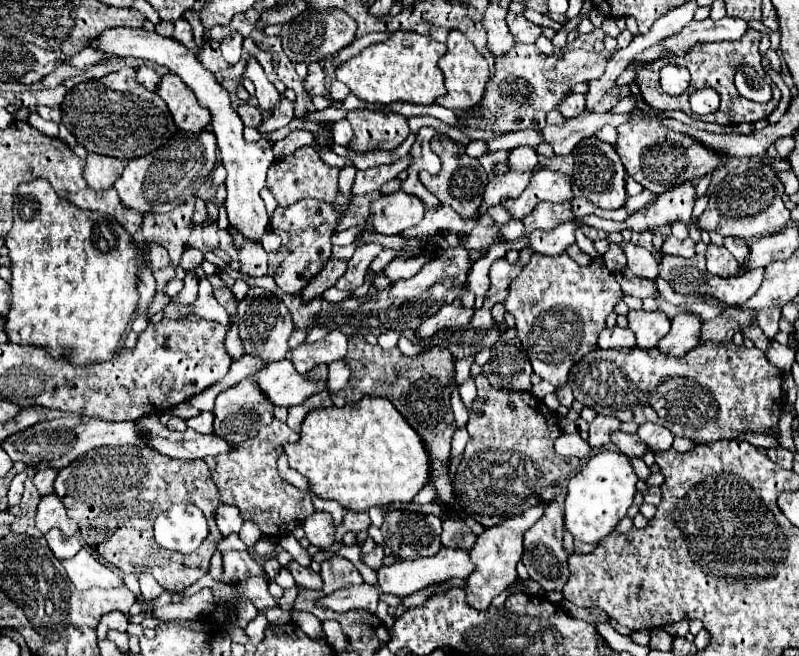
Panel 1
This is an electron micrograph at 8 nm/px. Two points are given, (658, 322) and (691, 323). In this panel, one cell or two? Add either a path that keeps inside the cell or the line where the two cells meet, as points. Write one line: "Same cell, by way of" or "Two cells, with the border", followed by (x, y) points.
Two cells, with the border (656, 347), (658, 345), (658, 342), (661, 342), (662, 338), (665, 338), (666, 334), (670, 333), (671, 319)

